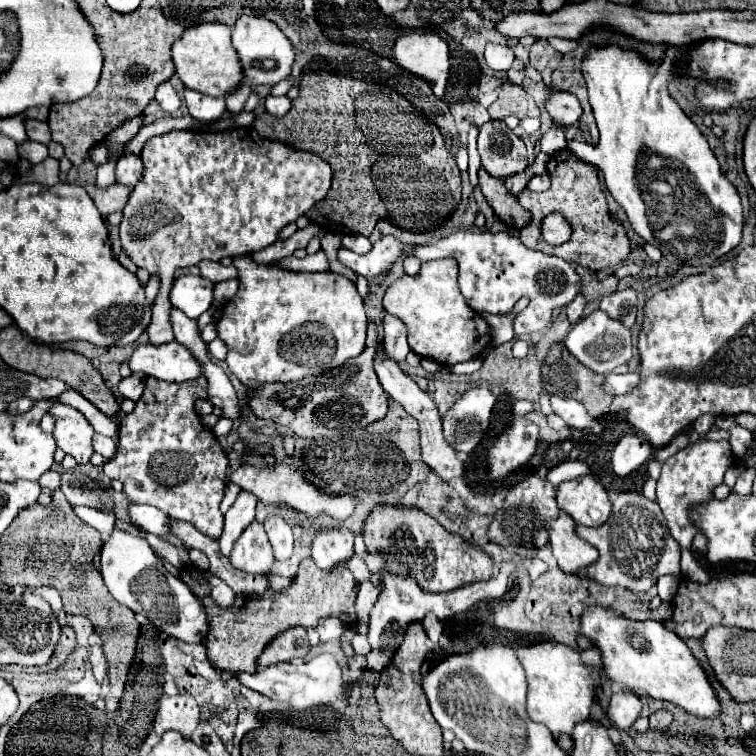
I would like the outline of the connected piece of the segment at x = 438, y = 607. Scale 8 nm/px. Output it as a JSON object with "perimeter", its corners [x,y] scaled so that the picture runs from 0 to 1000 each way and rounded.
{"perimeter":[[[484,730],[479,735],[479,741],[481,741],[481,746],[487,749],[487,754],[492,759],[503,762],[503,788],[500,788],[497,799],[492,802],[492,807],[489,807],[489,820],[487,820],[489,823],[489,844],[487,844],[487,849],[492,854],[492,862],[484,868],[487,884],[497,886],[497,889],[503,889],[516,876],[519,865],[526,860],[526,852],[532,852],[534,836],[537,836],[542,823],[550,823],[550,820],[558,823],[563,810],[574,810],[582,820],[590,820],[590,817],[595,817],[595,815],[601,815],[606,810],[619,807],[622,802],[627,802],[635,794],[656,791],[656,783],[669,780],[672,765],[683,754],[683,743],[661,743],[659,759],[653,759],[648,767],[635,767],[635,770],[619,772],[616,778],[606,778],[606,780],[590,783],[590,786],[566,786],[566,783],[558,783],[553,778],[553,770],[548,765],[519,759],[511,751],[511,735],[505,735],[505,730]]]}

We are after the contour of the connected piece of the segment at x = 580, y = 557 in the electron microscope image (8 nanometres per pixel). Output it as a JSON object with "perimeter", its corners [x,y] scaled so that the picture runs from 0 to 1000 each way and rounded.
{"perimeter":[[[746,677],[735,688],[722,688],[725,714],[738,749],[749,759],[767,759],[778,746],[788,743],[791,728],[759,706],[759,688]]]}

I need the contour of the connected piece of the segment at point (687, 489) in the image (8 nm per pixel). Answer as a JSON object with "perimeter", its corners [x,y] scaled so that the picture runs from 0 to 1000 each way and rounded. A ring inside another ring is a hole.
{"perimeter":[[[926,582],[915,590],[907,590],[905,595],[894,598],[876,614],[876,627],[870,632],[870,648],[868,648],[868,664],[876,672],[886,706],[902,725],[915,725],[915,714],[923,706],[923,698],[918,698],[918,690],[913,688],[913,677],[944,659],[944,646],[955,640],[958,624],[968,619],[976,611],[976,603],[968,598],[968,590],[963,582]]]}

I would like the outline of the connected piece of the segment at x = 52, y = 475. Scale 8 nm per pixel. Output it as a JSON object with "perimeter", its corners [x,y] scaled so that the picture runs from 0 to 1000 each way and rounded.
{"perimeter":[[[65,622],[60,624],[52,634],[54,644],[65,646],[69,649],[79,647],[81,643],[81,628],[73,623]]]}

